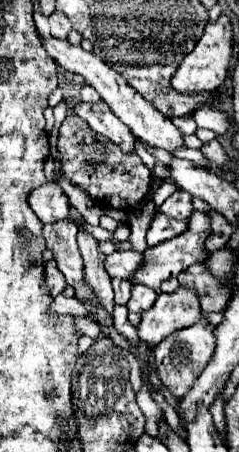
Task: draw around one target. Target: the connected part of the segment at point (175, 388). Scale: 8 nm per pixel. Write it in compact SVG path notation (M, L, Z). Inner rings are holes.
M200 318L196 324L180 330L180 332L174 332L172 336L168 336L166 340L162 340L156 348L154 348L154 358L156 358L156 370L158 370L158 376L164 384L164 388L176 396L176 398L182 398L194 384L194 380L198 378L198 372L204 370L204 366L208 364L212 352L214 352L214 326Z

